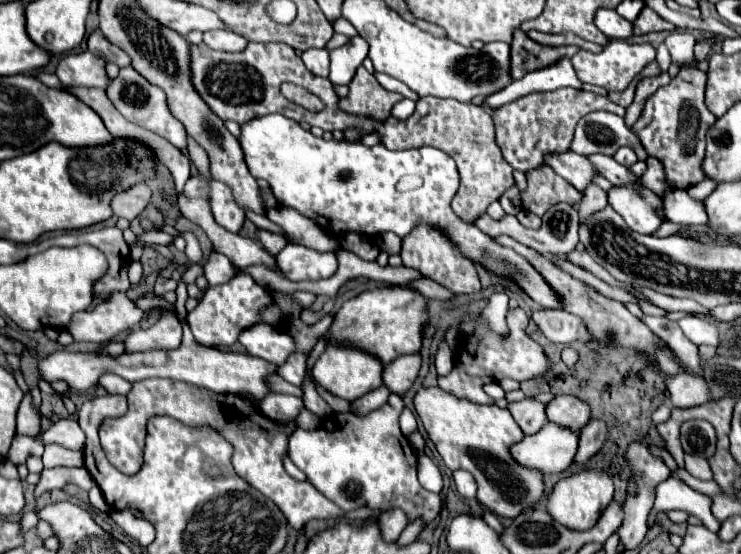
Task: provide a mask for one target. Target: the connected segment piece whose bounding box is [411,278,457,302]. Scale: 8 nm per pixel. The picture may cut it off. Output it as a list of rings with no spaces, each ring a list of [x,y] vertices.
[[[419,278],[419,280],[411,282],[411,286],[417,288],[423,296],[427,296],[427,298],[431,298],[431,300],[449,302],[449,300],[453,300],[453,298],[457,296],[455,292],[451,292],[451,290],[447,290],[447,288],[441,288],[441,284],[435,284],[435,282],[429,280],[429,278]]]

